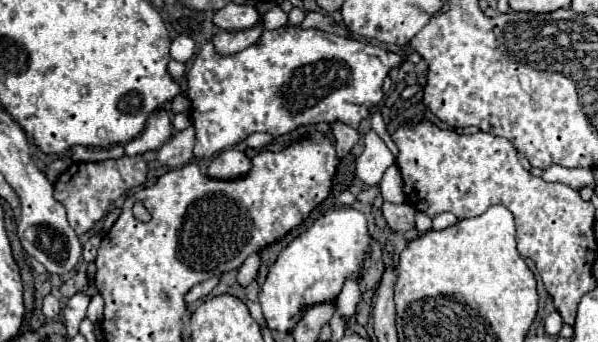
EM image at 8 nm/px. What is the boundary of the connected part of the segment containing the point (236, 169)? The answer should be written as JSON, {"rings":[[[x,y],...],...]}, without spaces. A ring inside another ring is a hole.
{"rings":[[[224,150],[220,152],[208,166],[208,176],[216,180],[234,180],[246,176],[252,168],[252,160],[240,150]]]}

